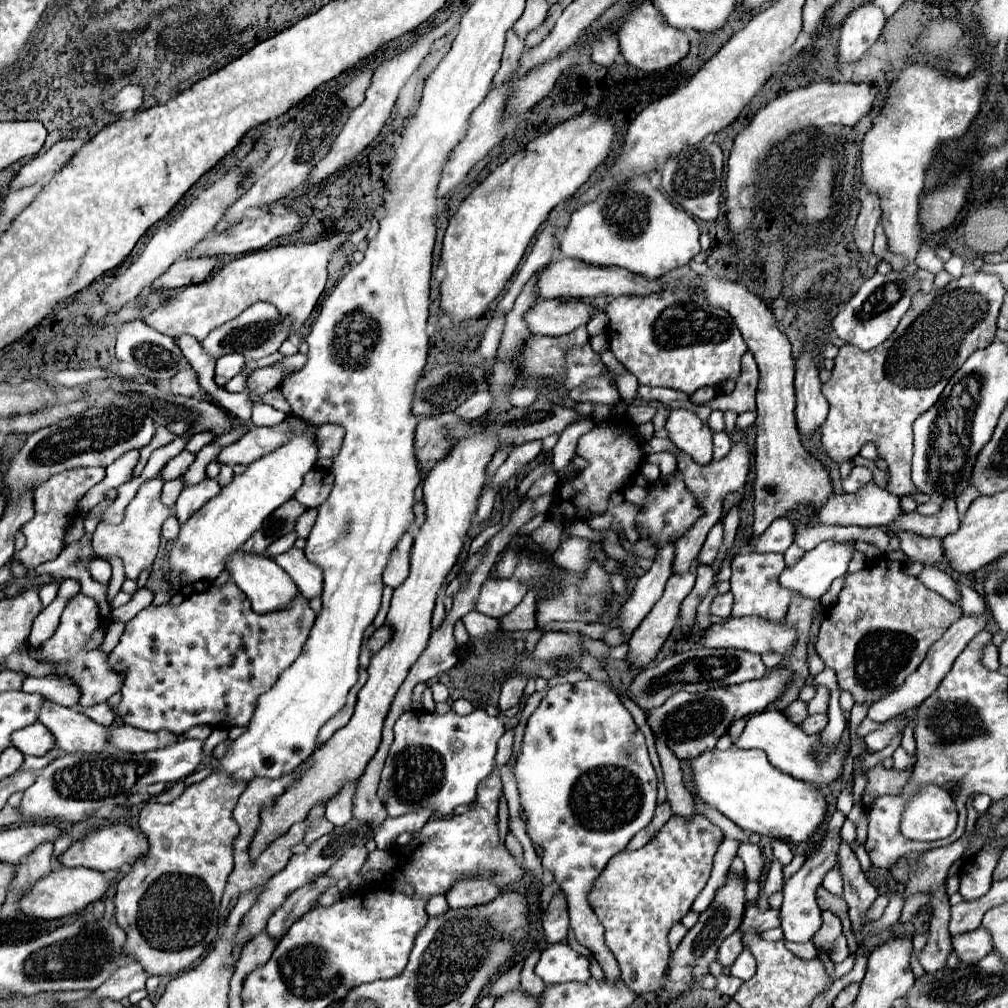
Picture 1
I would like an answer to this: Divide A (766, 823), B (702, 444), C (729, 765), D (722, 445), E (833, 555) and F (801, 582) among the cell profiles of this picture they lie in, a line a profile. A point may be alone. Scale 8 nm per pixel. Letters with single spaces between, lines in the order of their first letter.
A C
B
D
E F

